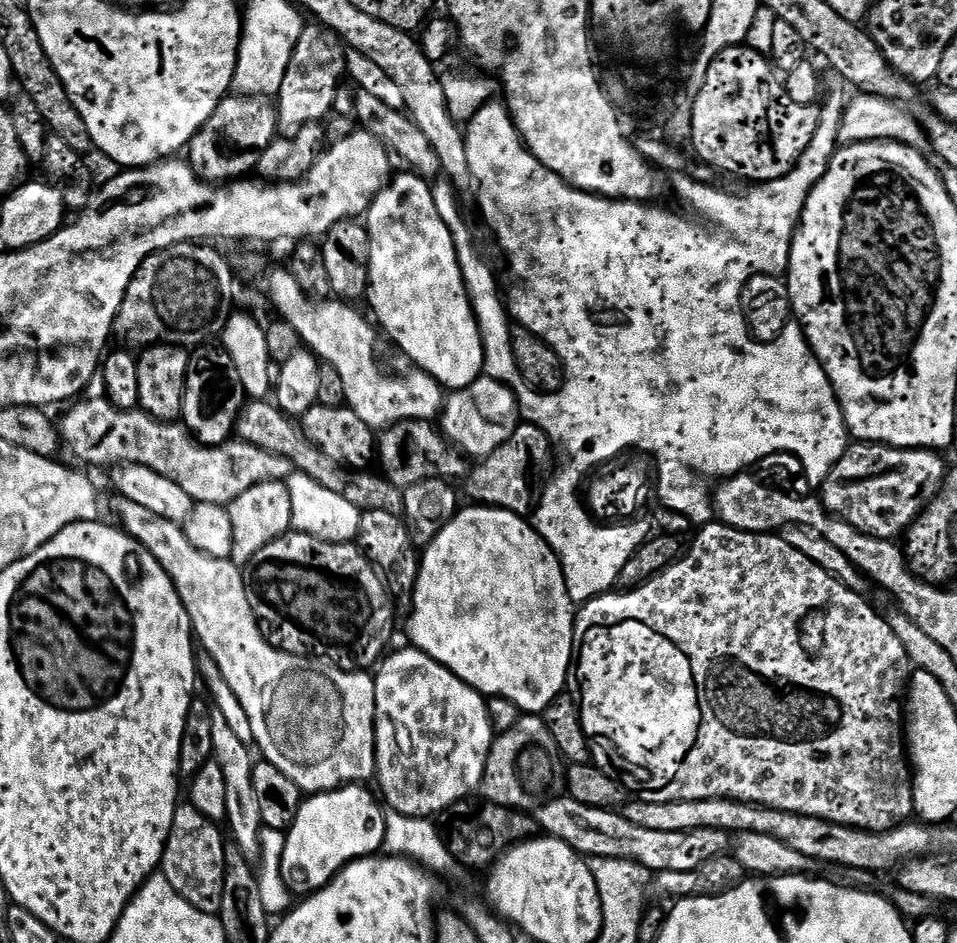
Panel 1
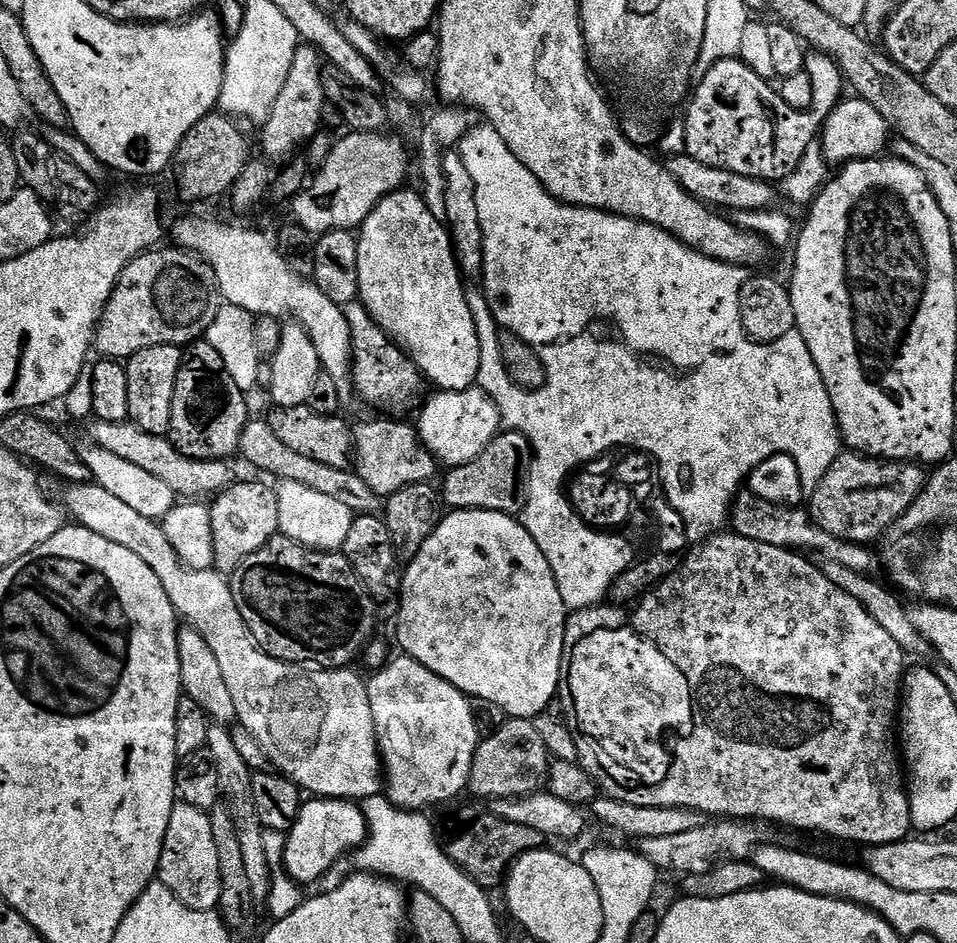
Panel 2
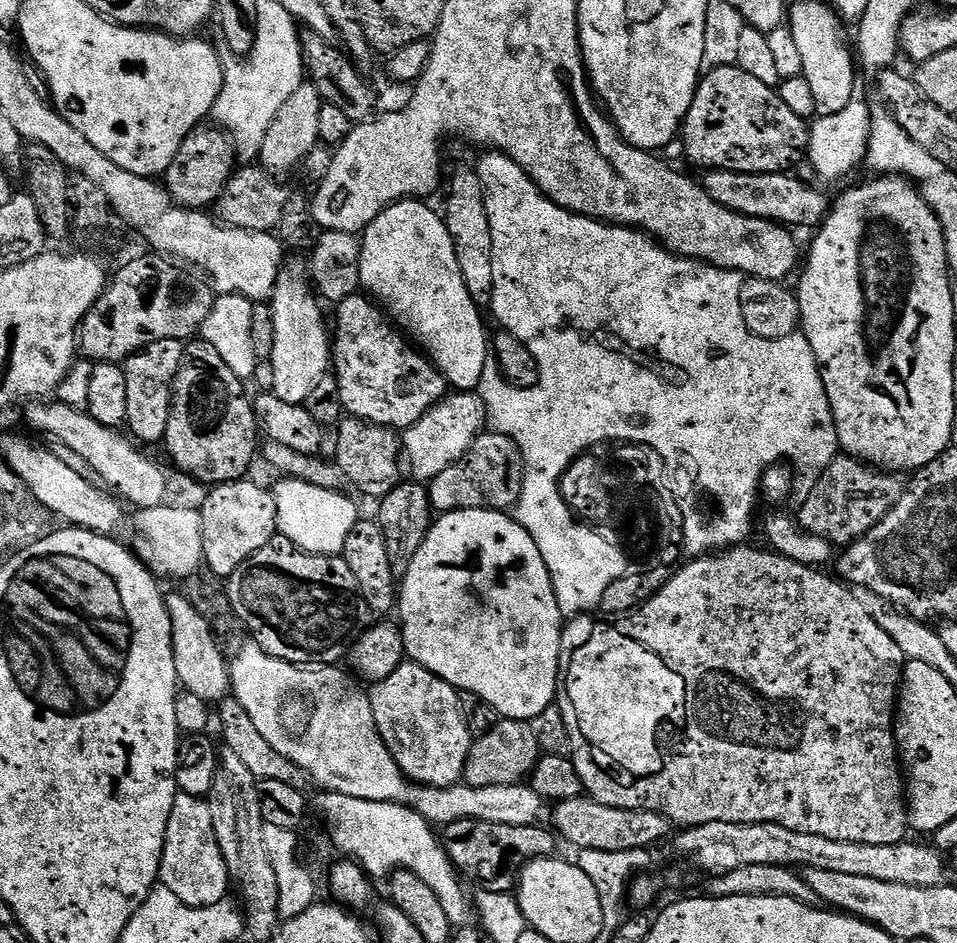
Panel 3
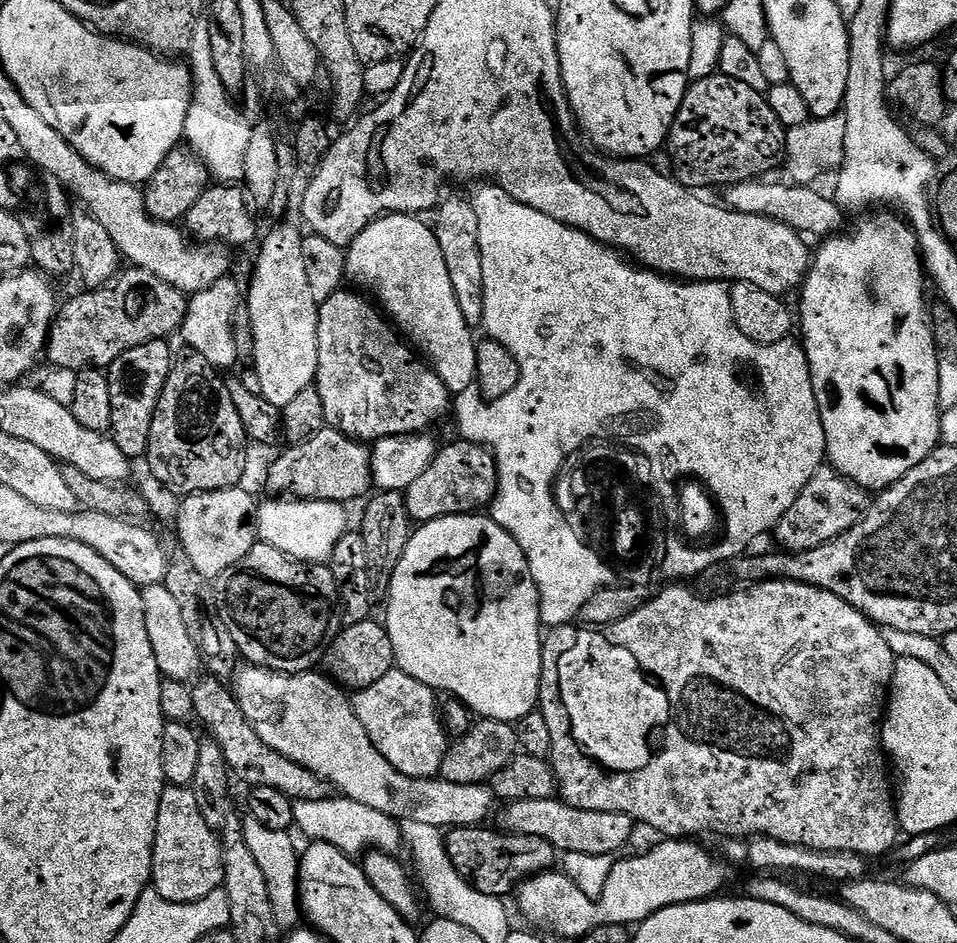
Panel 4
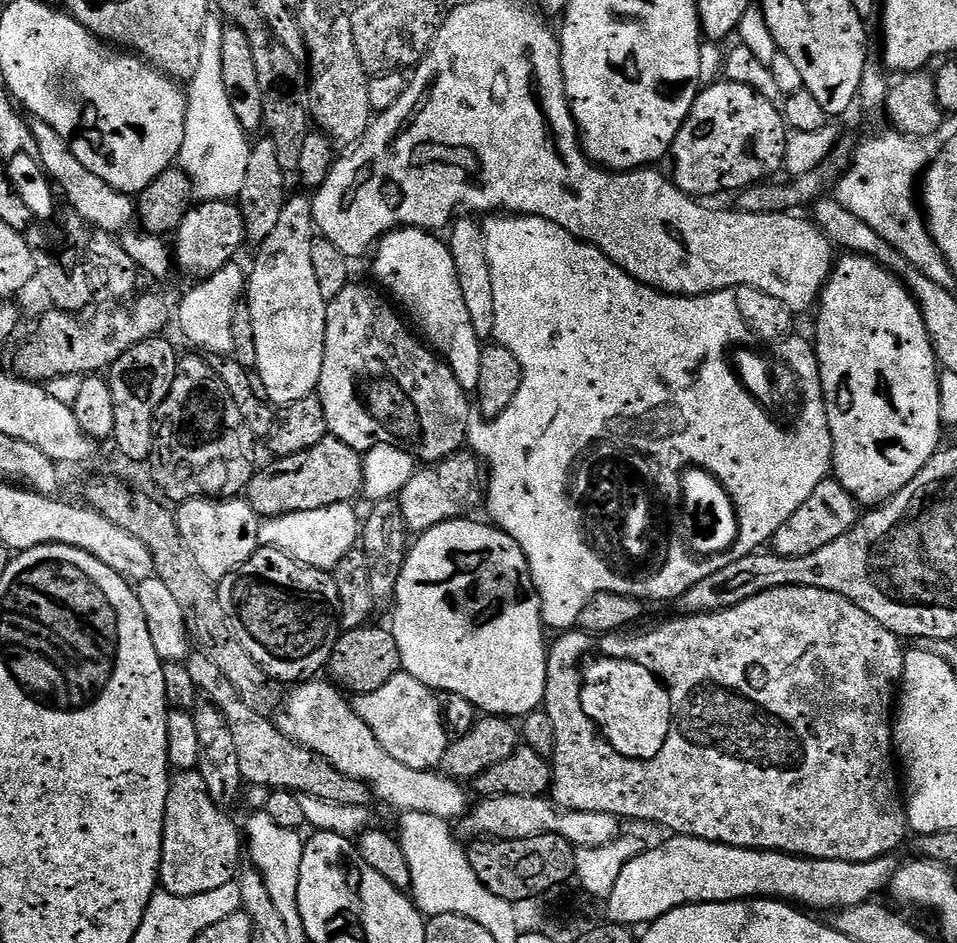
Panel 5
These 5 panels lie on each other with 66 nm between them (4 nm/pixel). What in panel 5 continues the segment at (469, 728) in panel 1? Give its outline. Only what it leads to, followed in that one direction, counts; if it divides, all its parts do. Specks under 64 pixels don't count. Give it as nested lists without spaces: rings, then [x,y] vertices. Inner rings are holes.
[[[401,670],[374,693],[357,695],[354,707],[358,718],[370,726],[374,738],[378,738],[386,754],[390,754],[390,758],[398,758],[402,766],[428,772],[443,765],[450,737],[440,714],[437,693],[418,682],[418,678],[409,672]]]

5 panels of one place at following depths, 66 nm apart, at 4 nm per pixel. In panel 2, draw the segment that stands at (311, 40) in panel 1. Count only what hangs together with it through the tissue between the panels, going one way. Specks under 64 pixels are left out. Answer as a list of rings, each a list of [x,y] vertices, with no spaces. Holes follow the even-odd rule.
[[[304,42],[296,49],[294,62],[290,62],[290,74],[286,74],[286,86],[279,91],[277,101],[263,121],[263,155],[273,162],[284,162],[295,157],[303,144],[308,144],[316,136],[320,123],[324,120],[326,97],[324,95],[325,65],[322,56],[311,44]]]

